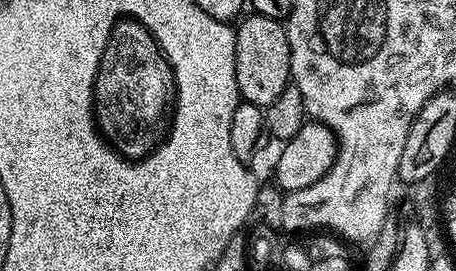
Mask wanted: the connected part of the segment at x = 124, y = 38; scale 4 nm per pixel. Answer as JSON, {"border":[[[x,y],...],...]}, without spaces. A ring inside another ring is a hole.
{"border":[[[128,17],[113,26],[113,33],[102,53],[101,63],[103,71],[97,71],[97,78],[93,82],[94,100],[100,95],[133,95],[133,99],[141,99],[141,103],[145,103],[145,95],[149,95],[149,107],[133,107],[133,115],[149,115],[149,119],[137,119],[137,123],[121,123],[121,127],[117,127],[117,131],[125,131],[125,135],[129,135],[129,143],[125,143],[125,139],[111,141],[112,146],[125,158],[142,159],[144,155],[151,154],[157,144],[164,140],[170,126],[171,108],[175,103],[177,89],[173,67],[160,45],[154,41],[151,32],[136,19]],[[115,75],[125,77],[121,83],[115,83]]]}

